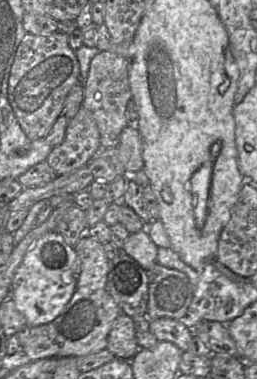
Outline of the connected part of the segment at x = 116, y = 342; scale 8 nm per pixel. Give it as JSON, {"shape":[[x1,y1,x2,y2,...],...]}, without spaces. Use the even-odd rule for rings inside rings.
{"shape":[[120,313,108,334,107,348,116,358,131,361,138,351,135,324,131,317]]}

